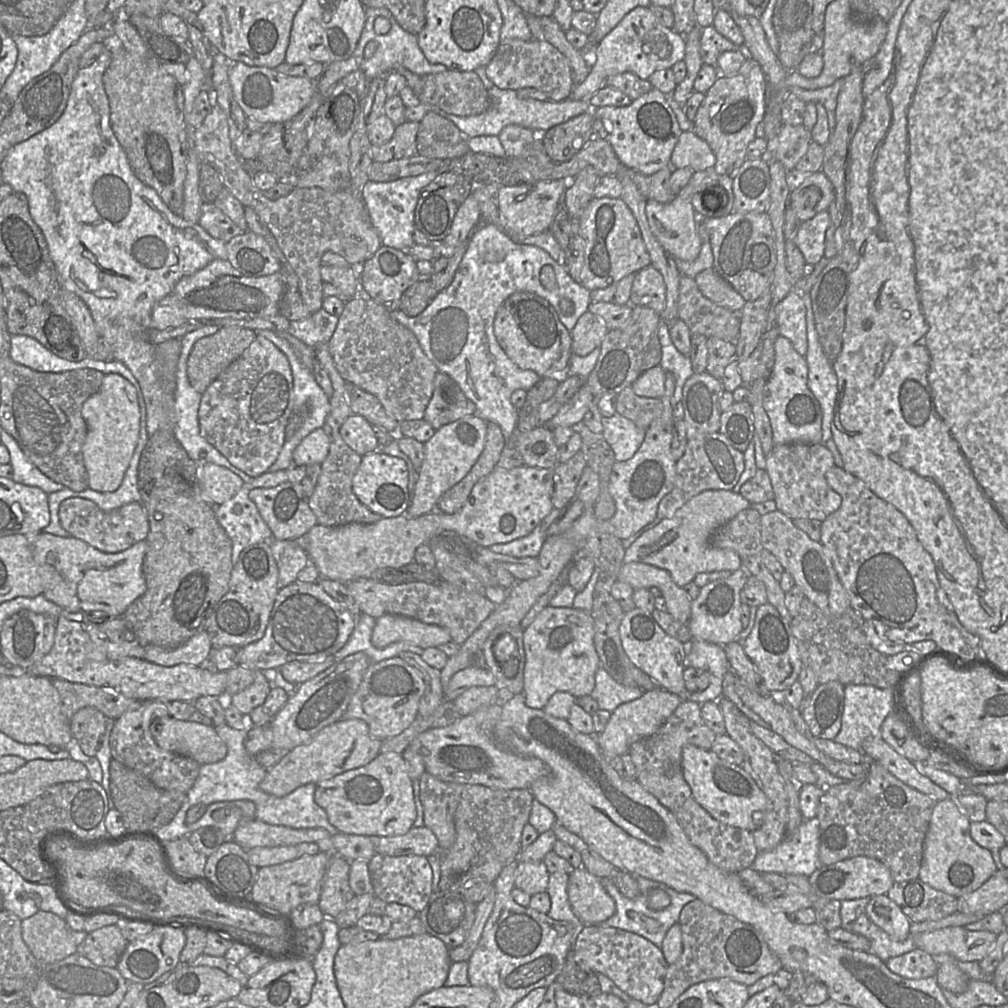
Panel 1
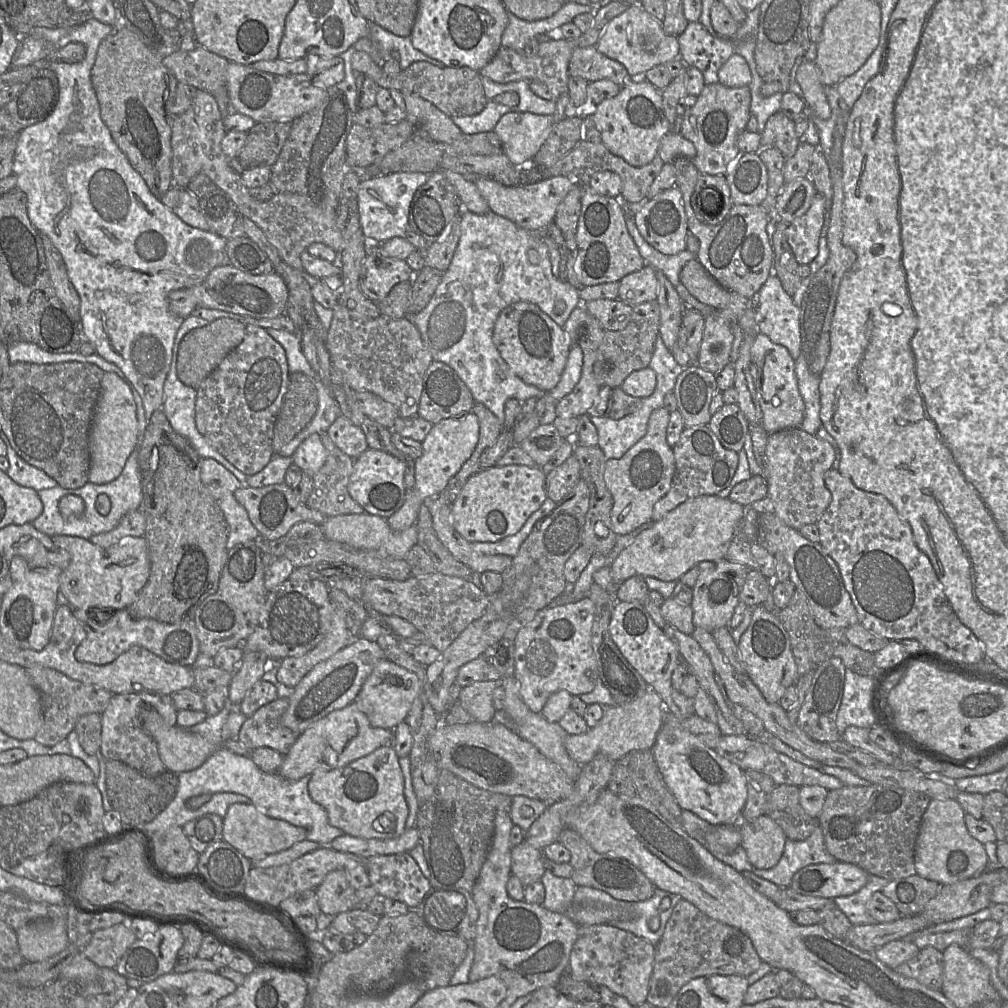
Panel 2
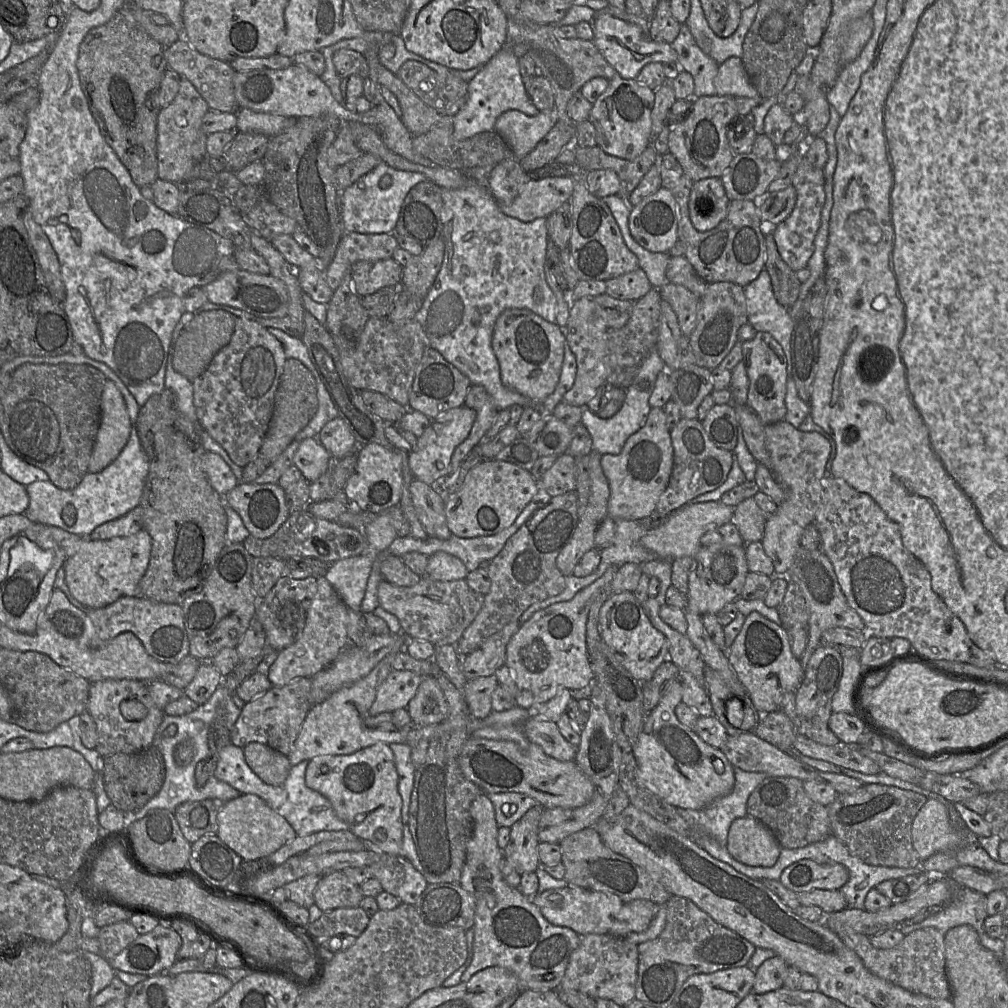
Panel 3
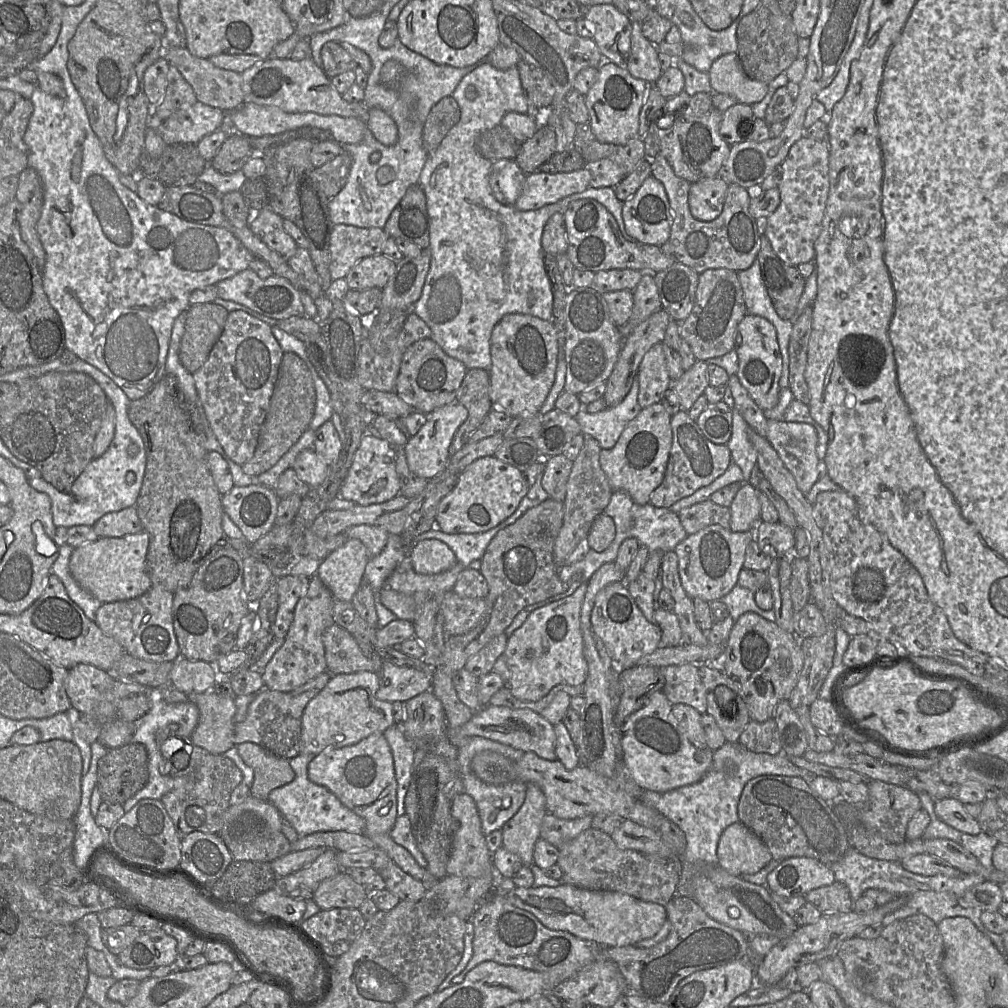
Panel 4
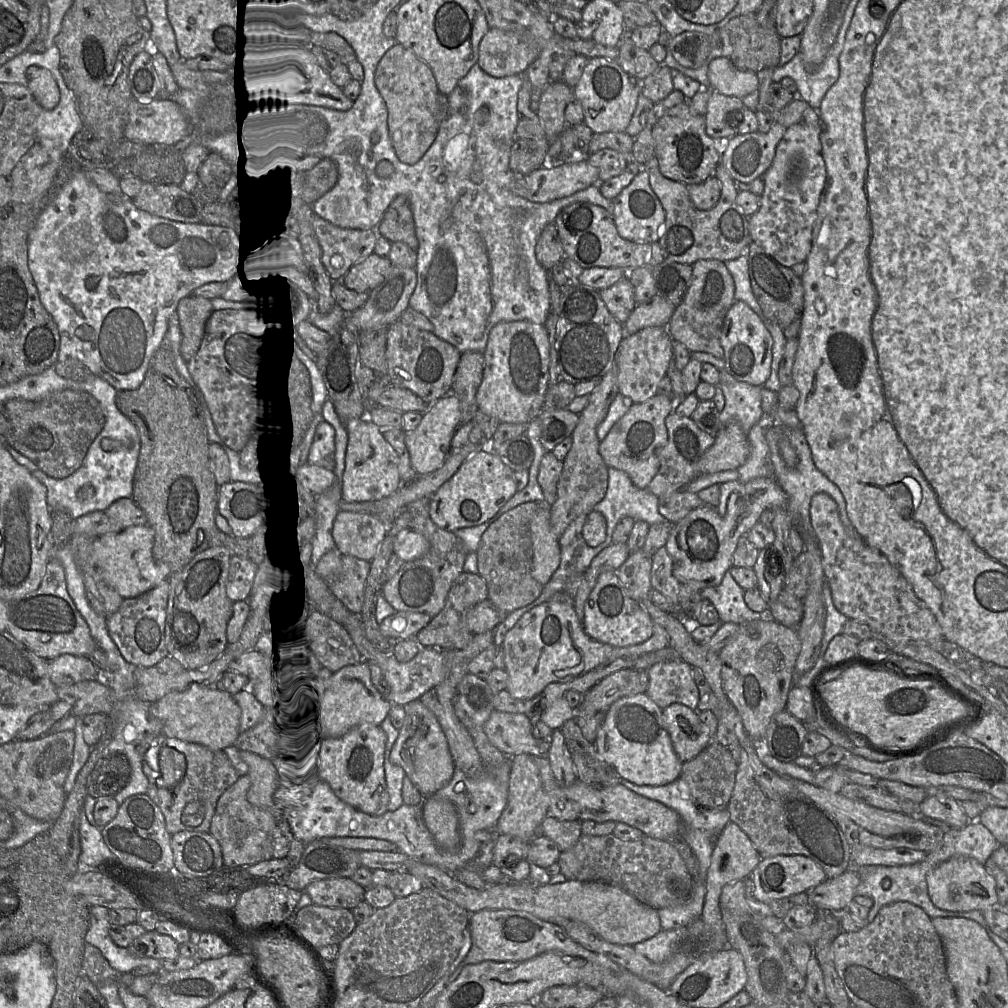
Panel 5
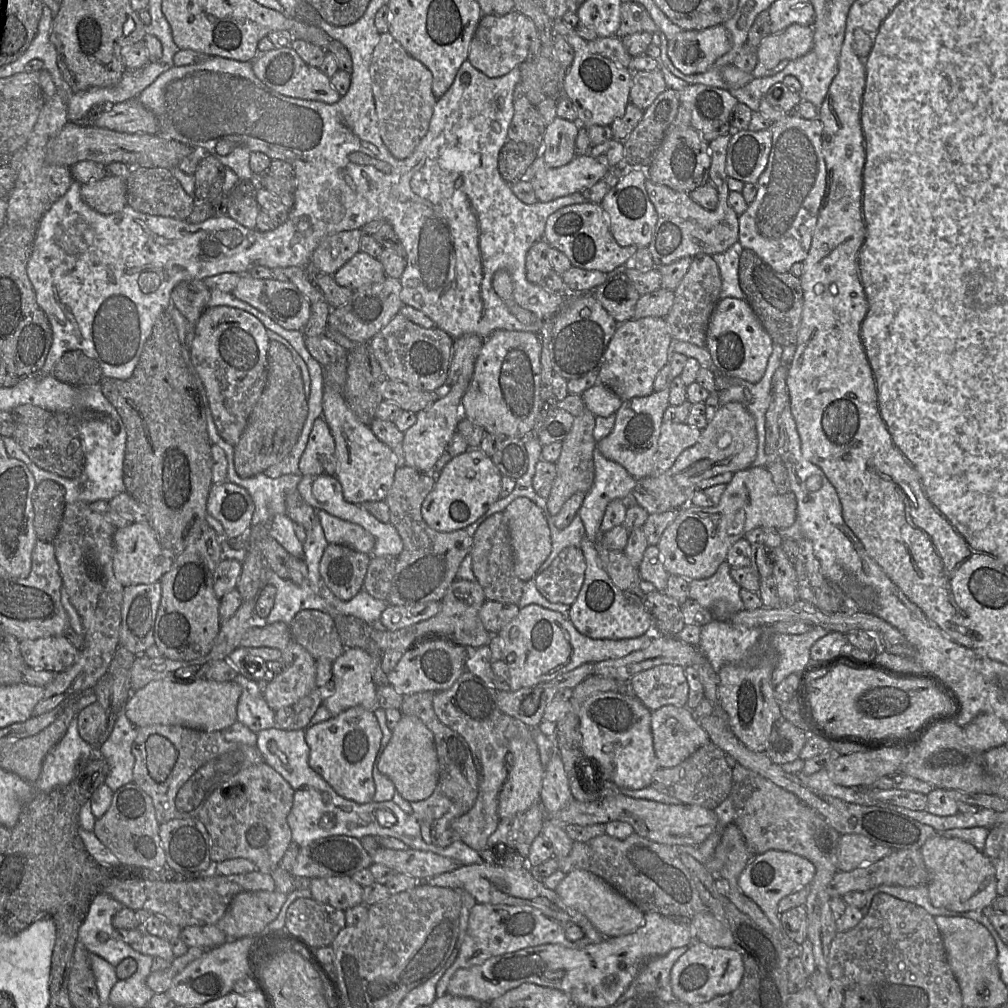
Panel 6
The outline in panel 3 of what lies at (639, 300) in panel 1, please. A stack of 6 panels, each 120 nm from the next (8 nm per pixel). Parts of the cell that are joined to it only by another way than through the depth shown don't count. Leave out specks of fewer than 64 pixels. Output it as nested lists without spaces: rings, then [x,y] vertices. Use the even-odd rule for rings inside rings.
[[[641,268],[606,280],[605,282],[605,294],[619,300],[628,300],[633,303],[653,288],[646,273]]]

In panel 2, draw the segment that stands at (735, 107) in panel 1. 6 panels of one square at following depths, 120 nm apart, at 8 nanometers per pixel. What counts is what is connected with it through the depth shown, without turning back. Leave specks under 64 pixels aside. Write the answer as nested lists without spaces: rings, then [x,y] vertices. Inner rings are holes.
[[[719,82],[704,86],[697,96],[696,103],[686,112],[679,129],[679,133],[690,140],[696,148],[696,155],[691,161],[700,174],[726,175],[729,171],[741,153],[736,140],[738,135],[746,129],[751,116],[750,103],[751,91],[749,86],[727,87]]]

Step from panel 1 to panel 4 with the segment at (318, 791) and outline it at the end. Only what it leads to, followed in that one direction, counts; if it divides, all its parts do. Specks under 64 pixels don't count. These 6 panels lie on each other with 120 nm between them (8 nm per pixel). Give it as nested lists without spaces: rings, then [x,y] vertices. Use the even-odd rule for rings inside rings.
[[[374,733],[356,744],[326,749],[315,755],[308,764],[308,778],[311,782],[327,788],[344,806],[360,816],[365,821],[364,834],[404,872],[427,887],[439,881],[390,836],[397,818],[397,782],[393,756],[383,733]]]

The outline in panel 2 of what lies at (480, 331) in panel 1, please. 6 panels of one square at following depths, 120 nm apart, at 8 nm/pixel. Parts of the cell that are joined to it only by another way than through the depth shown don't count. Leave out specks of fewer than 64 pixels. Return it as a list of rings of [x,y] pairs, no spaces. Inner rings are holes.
[[[463,209],[460,213],[460,224],[460,239],[440,284],[426,307],[410,315],[409,319],[418,328],[432,358],[450,366],[469,388],[473,399],[484,404],[501,423],[505,419],[505,403],[508,399],[524,401],[536,397],[546,401],[540,423],[552,424],[557,417],[557,401],[547,396],[545,391],[525,383],[511,371],[493,342],[494,325],[504,308],[516,302],[526,301],[537,305],[559,326],[564,327],[571,312],[581,304],[579,289],[552,274],[549,250],[544,241],[545,231],[522,228],[492,211],[475,214]]]

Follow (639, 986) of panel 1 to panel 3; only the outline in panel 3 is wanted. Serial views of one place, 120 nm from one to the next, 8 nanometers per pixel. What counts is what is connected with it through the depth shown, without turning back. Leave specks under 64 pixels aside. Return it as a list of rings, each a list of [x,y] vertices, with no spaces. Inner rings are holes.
[[[587,934],[580,936],[579,946],[572,952],[564,977],[559,988],[564,991],[576,991],[587,994],[594,999],[612,1000],[620,1006],[635,999],[638,973],[638,945],[629,942],[626,937],[609,934]]]

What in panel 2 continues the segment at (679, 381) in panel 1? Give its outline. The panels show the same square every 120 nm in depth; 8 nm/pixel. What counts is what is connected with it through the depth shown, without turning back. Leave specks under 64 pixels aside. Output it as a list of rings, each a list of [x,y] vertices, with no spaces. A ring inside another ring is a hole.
[[[659,334],[648,367],[654,370],[657,379],[656,388],[650,396],[664,401],[665,396],[673,392],[677,377],[685,368],[676,362],[672,350],[666,347]]]

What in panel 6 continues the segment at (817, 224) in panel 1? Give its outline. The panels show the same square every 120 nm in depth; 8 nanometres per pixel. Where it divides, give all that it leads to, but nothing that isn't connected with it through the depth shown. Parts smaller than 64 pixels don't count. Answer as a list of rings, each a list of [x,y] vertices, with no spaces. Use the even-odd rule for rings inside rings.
[[[788,113],[772,123],[772,146],[768,164],[757,181],[757,194],[747,210],[739,216],[738,243],[754,251],[773,270],[789,272],[795,263],[802,263],[809,252],[819,208],[826,188],[826,164],[822,152],[822,122]]]

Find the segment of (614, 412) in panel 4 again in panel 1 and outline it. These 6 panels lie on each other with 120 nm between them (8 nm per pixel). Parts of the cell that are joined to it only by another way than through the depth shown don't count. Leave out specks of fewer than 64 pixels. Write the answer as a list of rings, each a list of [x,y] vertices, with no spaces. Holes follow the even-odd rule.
[[[615,413],[602,418],[603,436],[611,446],[616,461],[632,458],[642,445],[646,430],[637,427],[630,419]]]

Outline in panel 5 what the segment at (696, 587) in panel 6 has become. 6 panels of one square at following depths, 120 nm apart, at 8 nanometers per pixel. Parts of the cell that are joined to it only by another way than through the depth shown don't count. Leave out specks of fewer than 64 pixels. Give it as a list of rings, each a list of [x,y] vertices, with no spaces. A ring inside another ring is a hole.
[[[728,571],[722,582],[715,587],[700,590],[703,599],[709,600],[716,608],[720,622],[743,624],[752,620],[774,620],[769,609],[763,612],[752,611],[744,601],[745,590]]]

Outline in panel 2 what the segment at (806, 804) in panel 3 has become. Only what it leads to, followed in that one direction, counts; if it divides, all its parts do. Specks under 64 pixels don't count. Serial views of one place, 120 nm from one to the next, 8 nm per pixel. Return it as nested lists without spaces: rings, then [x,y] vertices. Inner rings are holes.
[[[776,785],[765,811],[765,816],[775,821],[786,838],[793,841],[806,840],[819,825],[818,818],[809,816],[800,805],[799,790],[793,785]]]

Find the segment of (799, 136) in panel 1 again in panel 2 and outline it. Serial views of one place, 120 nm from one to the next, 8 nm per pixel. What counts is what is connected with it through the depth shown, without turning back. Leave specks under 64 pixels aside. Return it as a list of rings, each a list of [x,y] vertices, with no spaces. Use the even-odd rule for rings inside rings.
[[[781,111],[774,113],[768,118],[761,136],[761,148],[776,148],[785,158],[793,156],[801,142],[801,139],[795,132],[794,120],[786,116]]]

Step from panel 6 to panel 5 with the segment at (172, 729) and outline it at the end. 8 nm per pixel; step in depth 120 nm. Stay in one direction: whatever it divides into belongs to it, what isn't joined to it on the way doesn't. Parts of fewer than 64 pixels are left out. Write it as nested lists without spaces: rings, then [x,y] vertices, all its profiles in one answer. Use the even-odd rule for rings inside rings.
[[[174,737],[167,738],[165,744],[185,755],[187,763],[185,773],[175,786],[160,788],[156,785],[159,773],[148,767],[145,753],[142,756],[142,768],[149,781],[146,794],[160,808],[165,818],[166,829],[171,835],[180,831],[209,832],[219,797],[240,775],[223,750],[213,751],[201,744]]]

